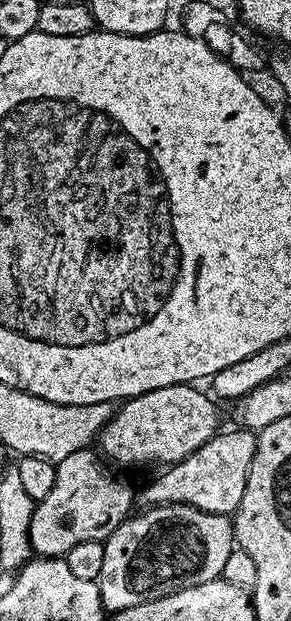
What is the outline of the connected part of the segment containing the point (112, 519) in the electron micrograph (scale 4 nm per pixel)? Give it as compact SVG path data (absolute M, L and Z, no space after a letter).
M84 447L76 454L68 454L68 458L57 461L56 482L48 498L35 503L30 547L38 556L62 558L68 550L72 550L72 546L76 546L76 542L105 542L131 515L133 508L130 507L135 507L135 489L130 489L122 480L113 480L102 469L99 453L90 451L94 450Z

